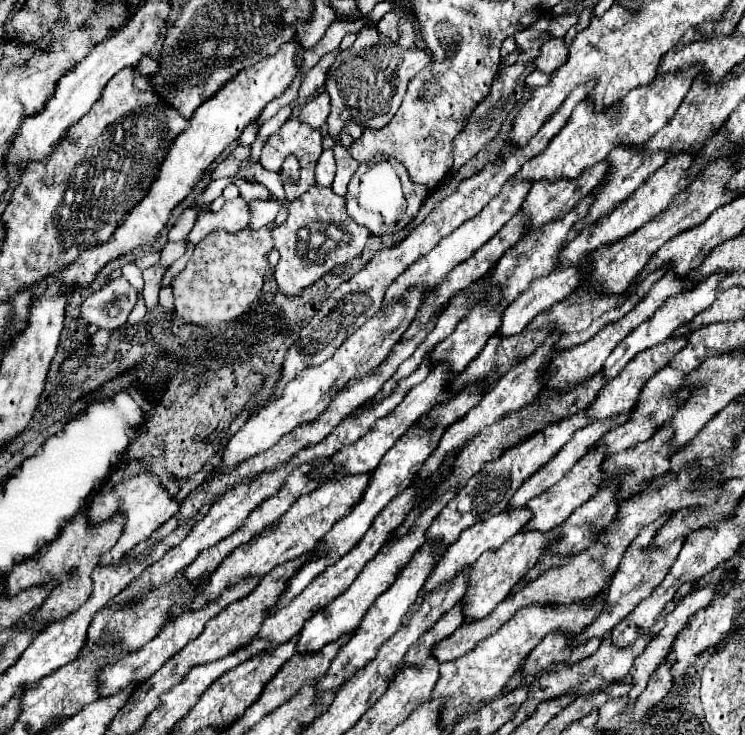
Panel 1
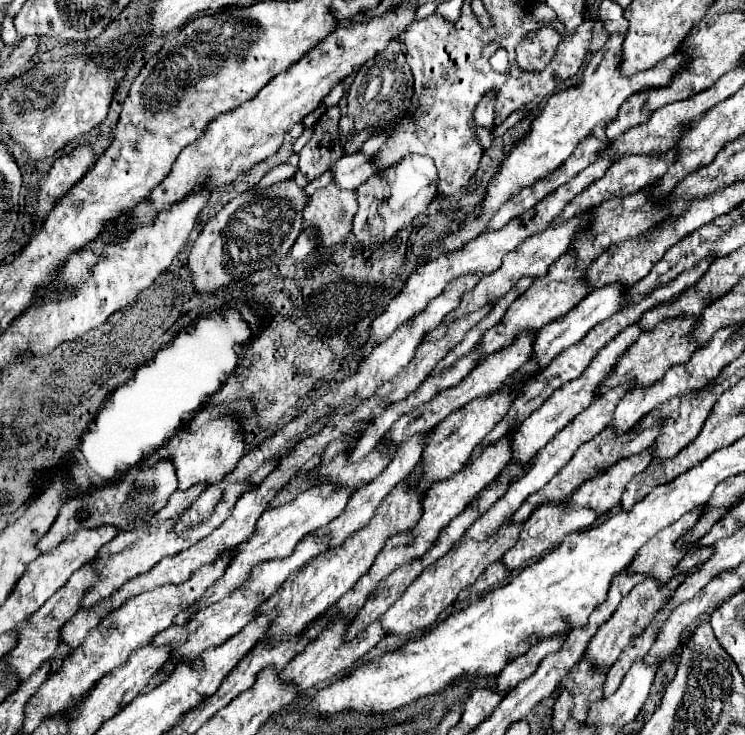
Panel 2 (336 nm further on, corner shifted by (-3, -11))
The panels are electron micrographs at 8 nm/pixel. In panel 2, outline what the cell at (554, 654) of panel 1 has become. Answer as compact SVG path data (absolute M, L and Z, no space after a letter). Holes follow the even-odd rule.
M697 507L695 511L689 511L687 515L683 515L683 519L675 521L671 527L665 527L663 531L659 531L659 535L655 535L655 539L649 539L641 549L639 549L639 555L635 555L633 563L629 565L633 571L643 571L647 573L649 577L655 575L655 579L659 581L669 581L671 577L679 575L681 571L689 571L689 567L697 565L697 563L705 563L709 557L711 557L711 547L699 547L699 551L691 551L693 543L687 543L687 549L681 549L681 547L675 547L675 539L679 539L679 535L683 535L683 531L691 529L697 521L699 521L699 515L703 513L703 507Z

